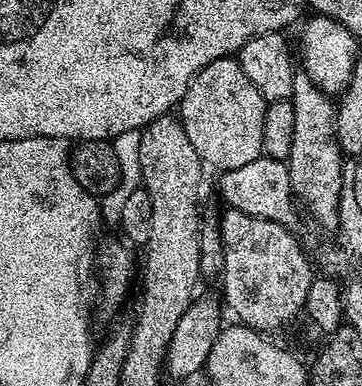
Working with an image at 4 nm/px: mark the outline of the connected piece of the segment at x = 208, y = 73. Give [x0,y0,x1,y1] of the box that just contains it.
[177,57,267,172]

